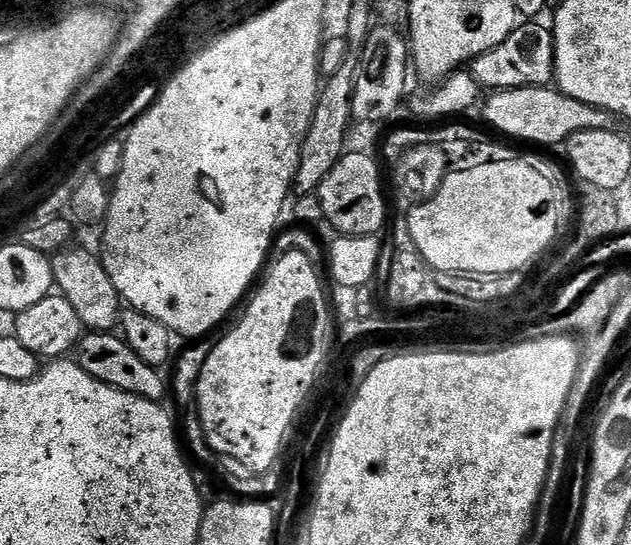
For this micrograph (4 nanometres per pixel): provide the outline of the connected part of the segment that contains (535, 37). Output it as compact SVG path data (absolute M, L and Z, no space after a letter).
M524 21L517 25L494 49L472 60L470 70L481 88L489 92L514 90L519 87L547 87L556 77L556 46L551 30L540 21Z

